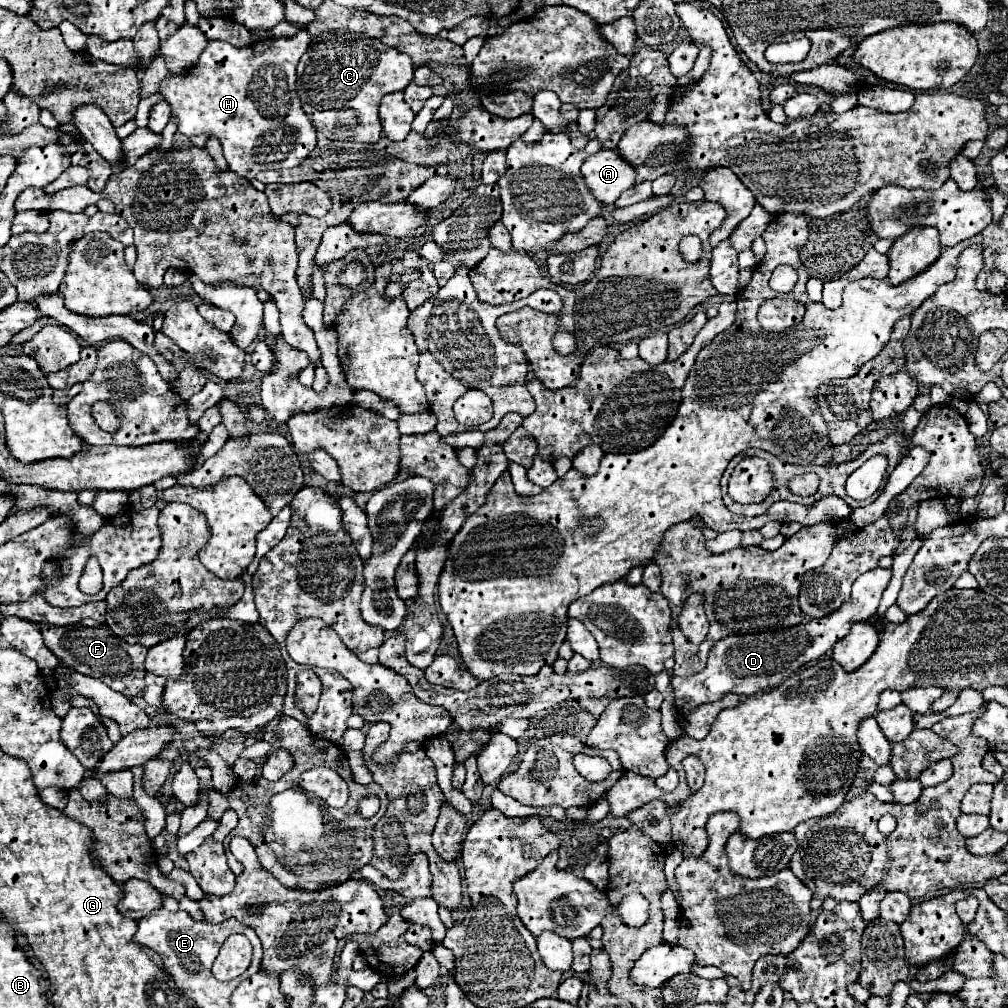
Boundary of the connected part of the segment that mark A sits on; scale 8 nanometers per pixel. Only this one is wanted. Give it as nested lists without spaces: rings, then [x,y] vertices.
[[[600,150],[588,156],[582,164],[582,176],[592,194],[604,202],[614,204],[618,196],[636,184],[636,172],[616,150]]]

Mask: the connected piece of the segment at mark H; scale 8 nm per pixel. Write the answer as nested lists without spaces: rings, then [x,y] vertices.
[[[300,30],[294,38],[270,38],[254,42],[244,48],[236,48],[228,42],[210,42],[200,54],[200,62],[182,74],[168,74],[158,90],[172,106],[172,120],[178,124],[178,132],[186,136],[208,134],[216,136],[224,148],[228,168],[242,178],[252,180],[260,170],[284,170],[298,166],[316,148],[316,128],[308,114],[302,110],[302,102],[296,94],[296,64],[308,50],[310,34]]]

